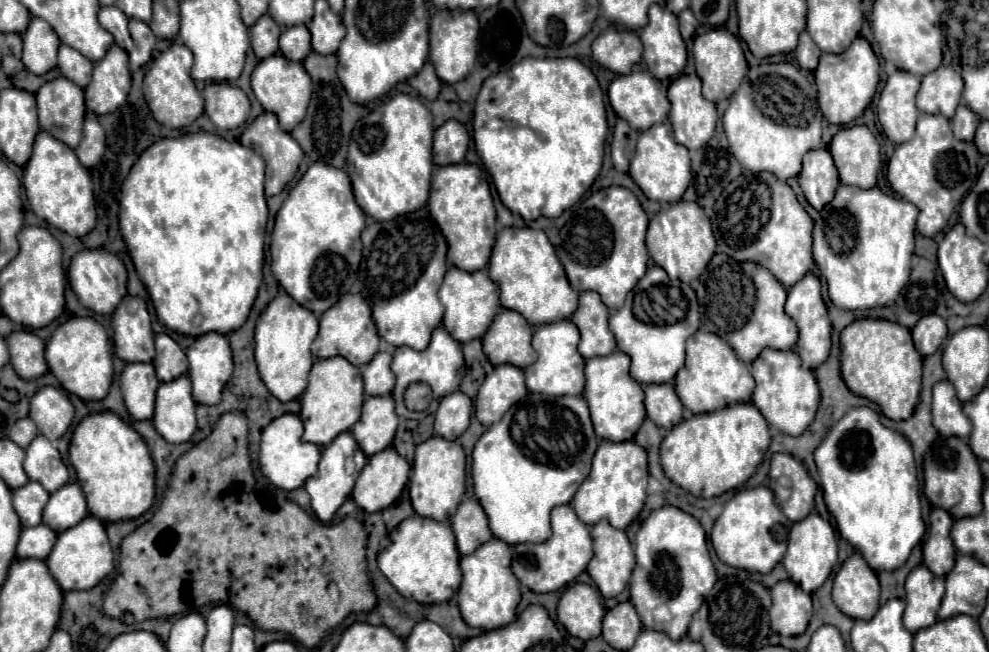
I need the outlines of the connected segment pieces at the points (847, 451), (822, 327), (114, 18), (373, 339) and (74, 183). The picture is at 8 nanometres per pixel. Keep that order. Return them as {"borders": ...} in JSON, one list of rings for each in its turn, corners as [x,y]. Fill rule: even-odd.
{"borders":[[[[861,406],[853,408],[829,430],[813,456],[821,476],[825,504],[837,522],[841,538],[853,544],[863,554],[867,564],[871,564],[871,568],[875,570],[895,570],[903,566],[911,554],[911,548],[921,540],[925,532],[925,524],[921,520],[917,470],[907,438],[895,430],[885,428],[879,422],[877,412]]],[[[807,274],[803,280],[799,280],[795,286],[789,288],[785,312],[795,320],[797,328],[799,328],[799,340],[793,350],[799,354],[803,368],[811,368],[811,370],[817,368],[819,364],[823,364],[827,360],[829,350],[831,350],[831,322],[827,316],[825,302],[821,298],[821,282],[817,276]]],[[[101,6],[101,10],[99,10],[99,24],[113,34],[115,44],[119,44],[125,50],[133,48],[133,40],[131,40],[129,30],[127,30],[127,16],[123,16],[123,12],[119,12],[119,8],[115,8],[115,6]]],[[[347,294],[341,296],[337,304],[333,304],[327,312],[319,318],[319,334],[313,340],[311,352],[315,358],[331,358],[331,356],[343,356],[355,366],[367,364],[371,356],[379,350],[379,334],[375,332],[375,324],[371,320],[371,308],[359,294]]],[[[39,132],[35,138],[33,154],[25,164],[23,186],[25,186],[31,210],[47,224],[77,238],[93,230],[97,214],[95,214],[91,176],[87,168],[79,164],[79,158],[75,156],[75,152],[61,140],[55,140],[49,132]]]]}

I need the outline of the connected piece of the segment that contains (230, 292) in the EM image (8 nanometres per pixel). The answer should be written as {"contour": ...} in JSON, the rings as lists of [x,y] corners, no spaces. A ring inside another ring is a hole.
{"contour":[[[195,132],[195,134],[185,134],[179,138],[161,138],[153,142],[133,164],[129,176],[123,180],[121,186],[121,208],[119,208],[119,230],[121,236],[127,244],[127,250],[131,254],[131,260],[137,268],[137,274],[141,282],[145,284],[151,302],[155,306],[157,318],[161,324],[165,324],[169,330],[175,330],[177,334],[183,336],[201,336],[207,332],[219,332],[219,334],[229,334],[237,328],[243,326],[243,322],[249,316],[249,310],[255,302],[257,290],[263,280],[263,248],[265,248],[265,226],[269,216],[267,202],[265,202],[265,192],[263,192],[263,182],[265,182],[265,160],[251,148],[245,148],[239,142],[229,142],[223,136],[211,134],[211,132]]]}

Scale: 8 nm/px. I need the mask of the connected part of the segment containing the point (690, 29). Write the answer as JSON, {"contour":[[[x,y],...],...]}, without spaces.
{"contour":[[[683,10],[683,12],[679,14],[679,24],[681,24],[681,36],[683,36],[687,42],[691,42],[691,38],[695,36],[695,30],[697,30],[697,26],[699,26],[699,22],[697,22],[695,16],[693,16],[693,12],[691,12],[691,10]]]}

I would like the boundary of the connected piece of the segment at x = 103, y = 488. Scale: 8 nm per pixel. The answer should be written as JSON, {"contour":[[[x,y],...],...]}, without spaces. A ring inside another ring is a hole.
{"contour":[[[115,412],[85,416],[73,430],[69,462],[85,492],[91,516],[103,522],[137,518],[147,512],[155,498],[155,466],[145,440]]]}

